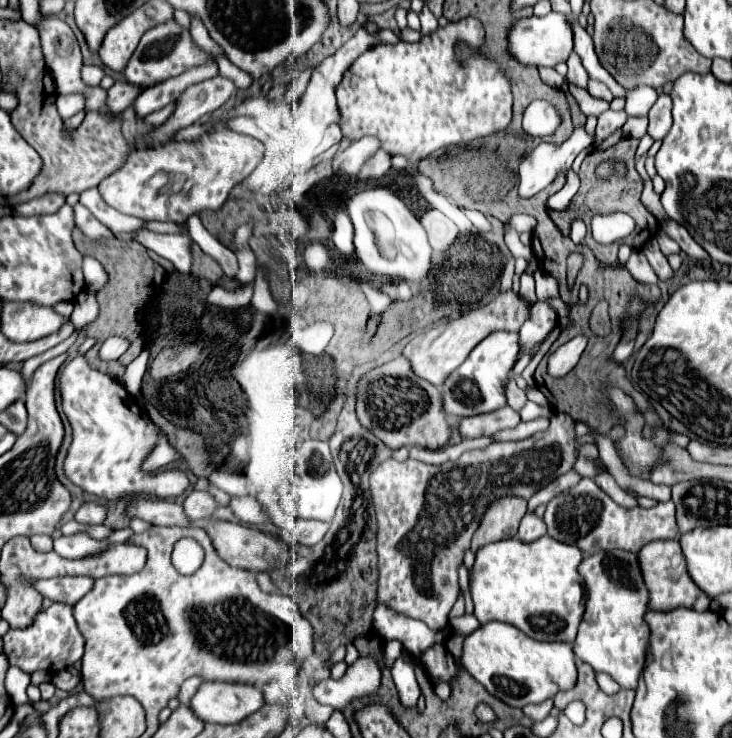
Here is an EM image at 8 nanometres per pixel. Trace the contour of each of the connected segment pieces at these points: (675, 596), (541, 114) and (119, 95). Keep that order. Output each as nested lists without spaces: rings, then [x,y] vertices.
[[[677,539],[647,543],[639,551],[639,555],[641,555],[641,569],[645,571],[645,581],[649,583],[649,591],[651,591],[649,593],[651,609],[655,609],[655,611],[669,611],[675,607],[689,607],[689,609],[697,609],[697,611],[709,609],[711,597],[705,595],[691,579],[691,575],[687,571],[685,555],[681,553],[681,545],[677,543]]]
[[[535,99],[525,111],[525,133],[531,137],[553,135],[559,125],[561,125],[559,109],[545,99]]]
[[[117,81],[109,91],[107,91],[107,109],[113,113],[125,111],[141,93],[139,87],[133,87],[127,81]]]

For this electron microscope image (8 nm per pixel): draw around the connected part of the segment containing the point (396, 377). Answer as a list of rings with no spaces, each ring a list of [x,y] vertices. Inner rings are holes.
[[[397,357],[381,367],[375,367],[367,373],[357,387],[357,415],[365,427],[369,427],[385,445],[391,449],[399,449],[405,445],[419,445],[437,449],[449,443],[451,439],[451,425],[447,423],[447,415],[443,411],[443,395],[441,389],[421,377],[417,377],[411,369],[411,363],[405,357]]]

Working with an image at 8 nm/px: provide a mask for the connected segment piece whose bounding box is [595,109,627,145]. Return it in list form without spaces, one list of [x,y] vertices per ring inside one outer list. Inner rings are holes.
[[[605,111],[601,117],[599,117],[599,123],[597,123],[597,131],[595,131],[595,145],[601,145],[609,135],[613,135],[617,129],[623,127],[623,123],[627,121],[627,113],[625,111]]]

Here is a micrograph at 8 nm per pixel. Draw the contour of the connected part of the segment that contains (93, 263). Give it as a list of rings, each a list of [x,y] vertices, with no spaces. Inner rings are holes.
[[[85,257],[85,263],[83,263],[83,271],[85,271],[85,279],[87,279],[87,285],[93,287],[93,291],[99,291],[103,289],[109,281],[109,273],[105,271],[105,267],[101,267],[101,263],[93,257]]]

